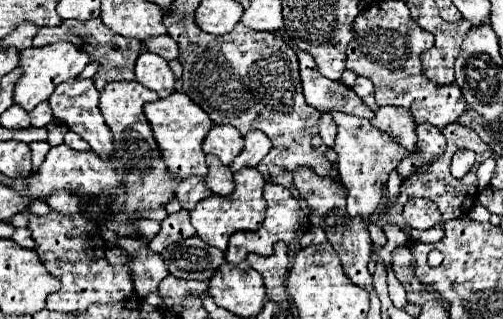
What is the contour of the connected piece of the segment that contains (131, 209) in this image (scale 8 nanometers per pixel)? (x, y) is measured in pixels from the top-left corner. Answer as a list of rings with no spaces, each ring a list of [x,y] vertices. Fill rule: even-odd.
[[[127,81],[127,83],[109,83],[99,97],[99,109],[101,115],[105,117],[105,123],[109,125],[115,141],[115,153],[111,161],[99,159],[95,153],[79,153],[73,151],[67,145],[57,145],[51,147],[47,153],[39,173],[27,177],[31,195],[37,199],[47,197],[49,191],[55,189],[65,189],[65,191],[87,191],[97,197],[101,191],[111,191],[113,193],[113,207],[119,211],[113,213],[119,221],[135,227],[135,219],[129,215],[139,211],[139,209],[153,209],[153,207],[163,207],[173,195],[175,187],[179,185],[179,179],[173,179],[169,171],[165,169],[165,163],[161,161],[161,153],[157,149],[157,143],[151,133],[151,125],[145,119],[143,105],[147,101],[157,101],[157,93],[143,87],[137,81]]]

